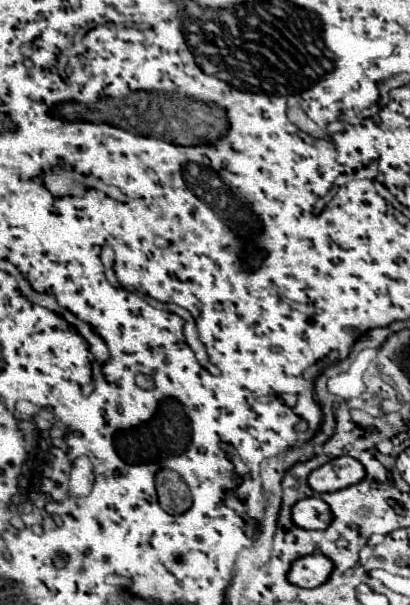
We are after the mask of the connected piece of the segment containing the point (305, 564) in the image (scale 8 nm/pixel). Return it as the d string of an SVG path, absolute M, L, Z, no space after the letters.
M306 555L292 563L288 581L298 587L314 589L314 587L326 583L330 579L332 571L334 571L334 563L326 555Z

